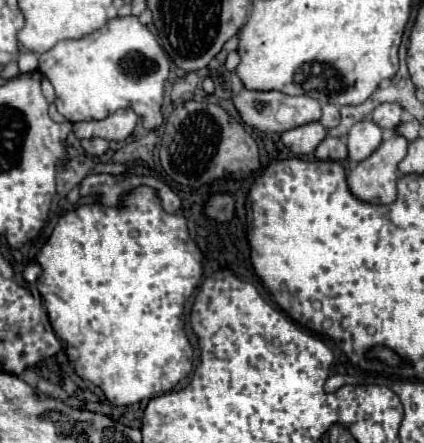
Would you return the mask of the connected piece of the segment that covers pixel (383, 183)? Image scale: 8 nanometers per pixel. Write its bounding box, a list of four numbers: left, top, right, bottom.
[348,133,408,205]

